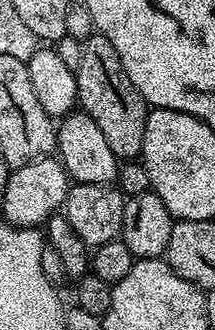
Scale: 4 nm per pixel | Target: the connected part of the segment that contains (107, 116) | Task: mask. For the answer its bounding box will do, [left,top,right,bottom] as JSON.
[75,32,150,160]

